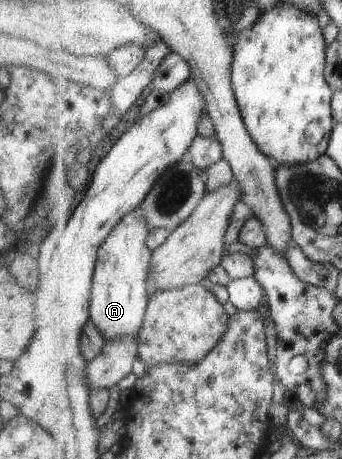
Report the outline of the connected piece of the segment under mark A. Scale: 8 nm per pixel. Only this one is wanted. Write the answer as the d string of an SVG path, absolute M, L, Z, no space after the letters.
M139 206L127 213L99 248L90 317L106 341L123 336L137 338L146 319L146 309L150 302L148 281L153 253L148 245L148 237L152 229L147 223L143 208Z

